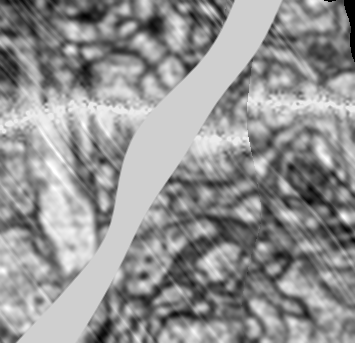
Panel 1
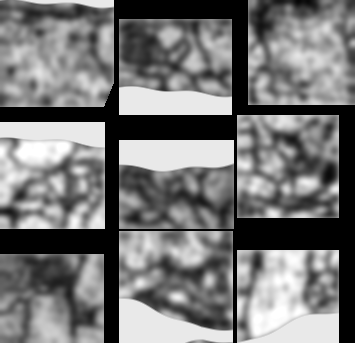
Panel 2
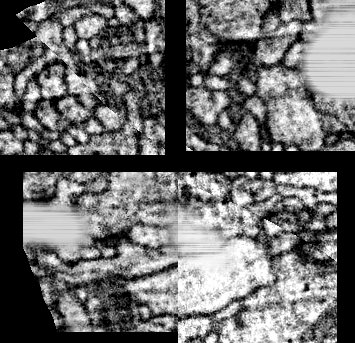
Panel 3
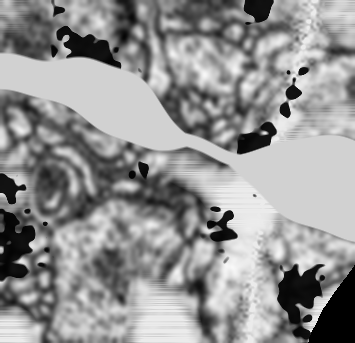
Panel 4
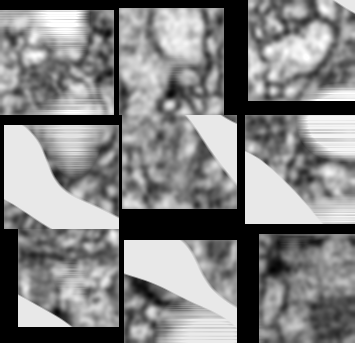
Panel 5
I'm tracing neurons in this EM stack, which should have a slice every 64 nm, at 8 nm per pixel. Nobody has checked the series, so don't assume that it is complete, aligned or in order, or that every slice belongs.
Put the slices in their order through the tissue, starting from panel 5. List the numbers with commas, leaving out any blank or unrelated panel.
5, 4, 2, 3, 1

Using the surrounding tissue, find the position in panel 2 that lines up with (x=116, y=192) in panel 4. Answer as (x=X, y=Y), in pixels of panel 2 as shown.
(x=192, y=290)

